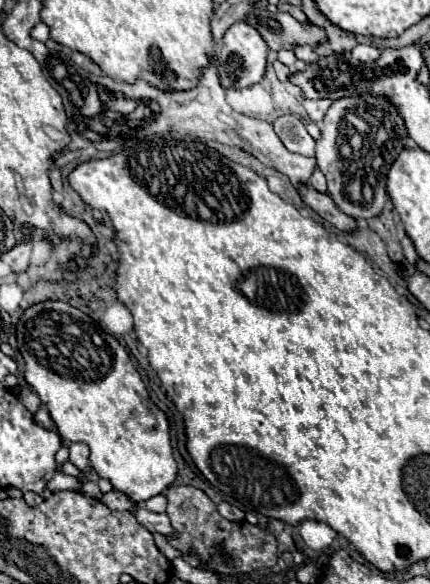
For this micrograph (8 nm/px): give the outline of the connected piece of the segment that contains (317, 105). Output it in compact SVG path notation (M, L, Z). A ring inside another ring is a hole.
M325 98L325 100L305 100L303 106L305 106L305 110L307 110L307 114L313 122L321 122L327 108L331 106L331 100L329 98Z

